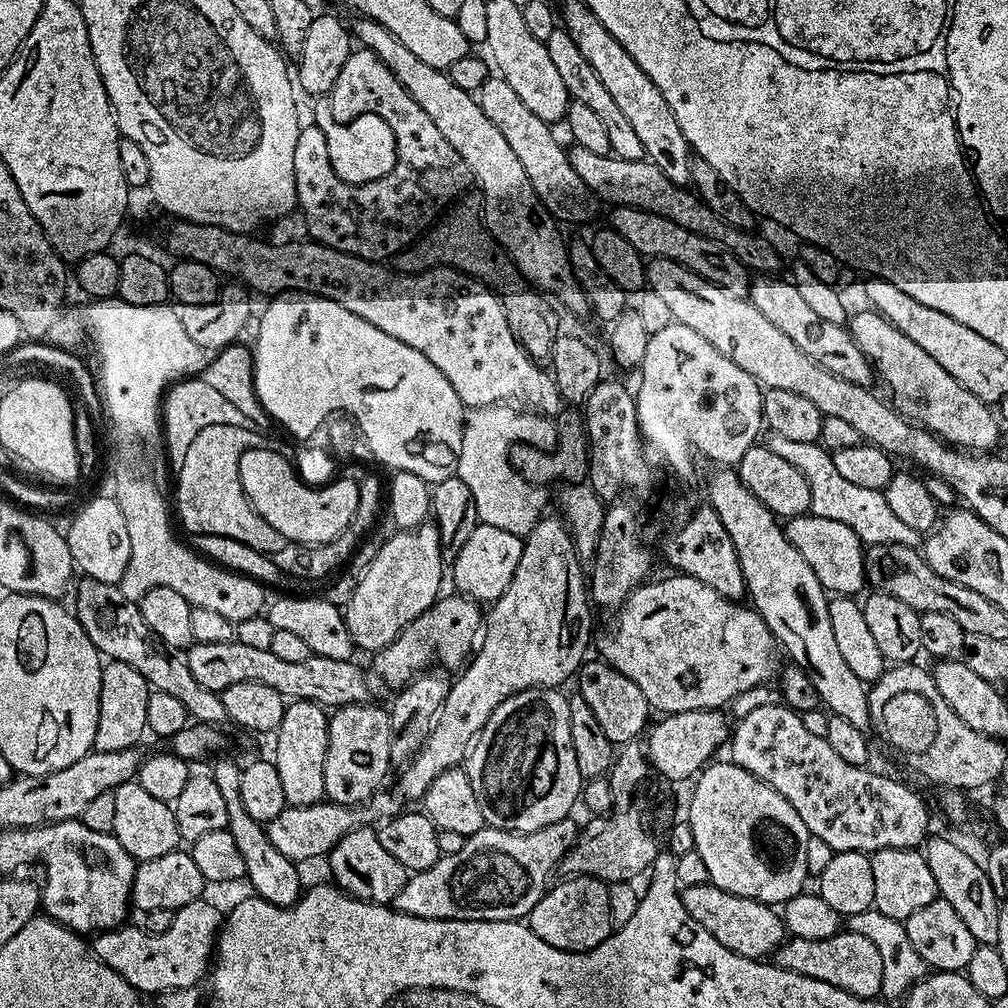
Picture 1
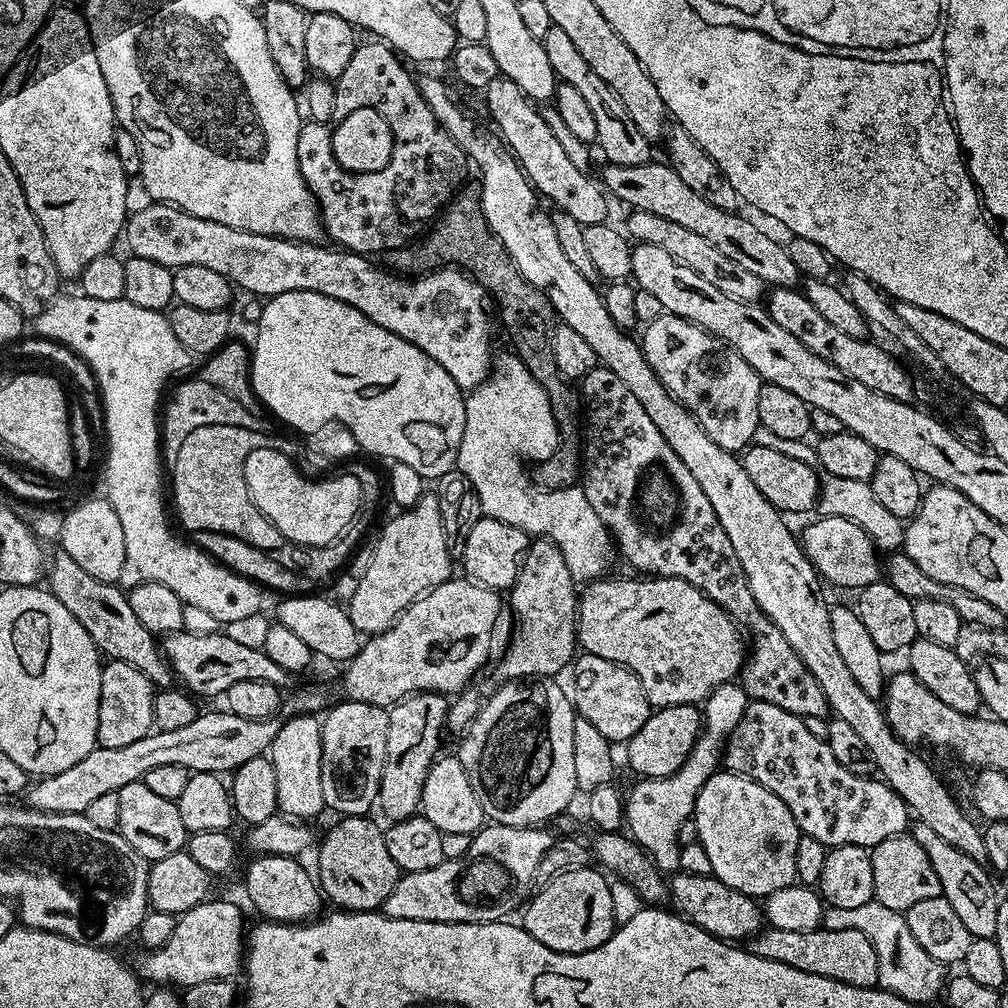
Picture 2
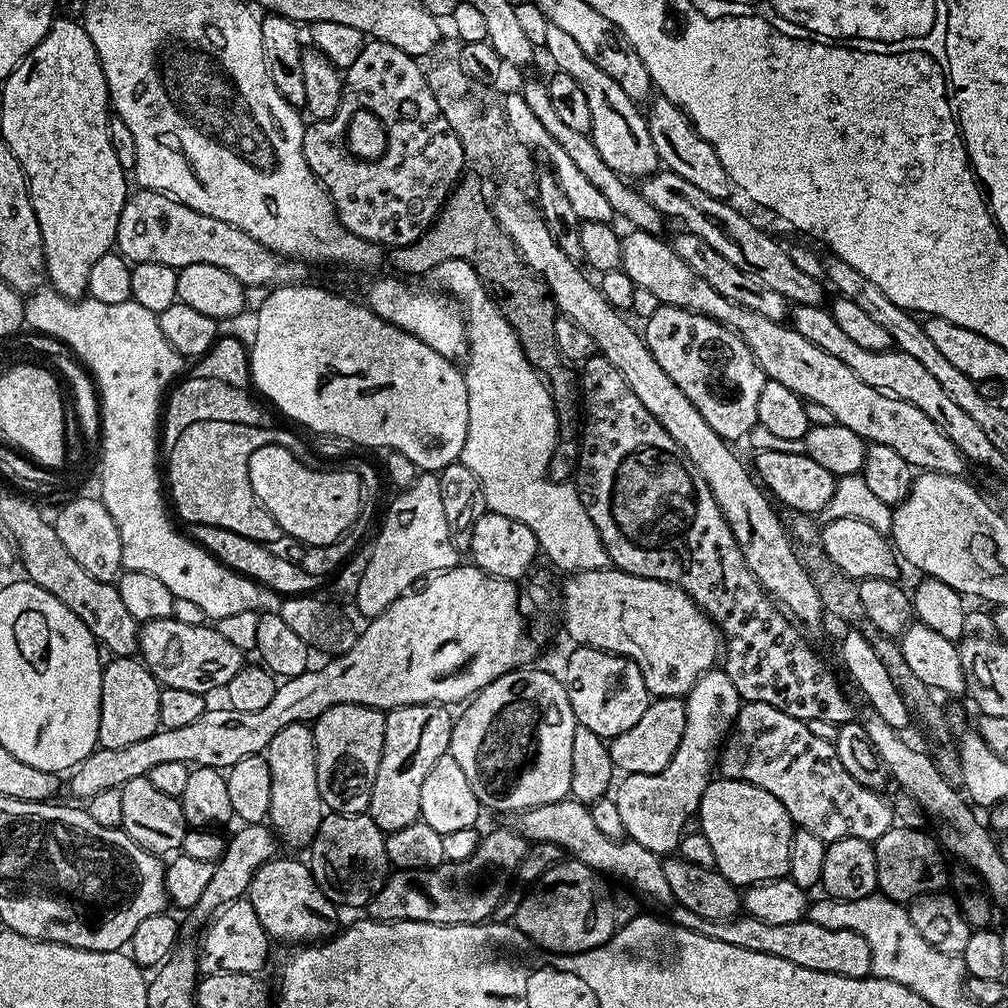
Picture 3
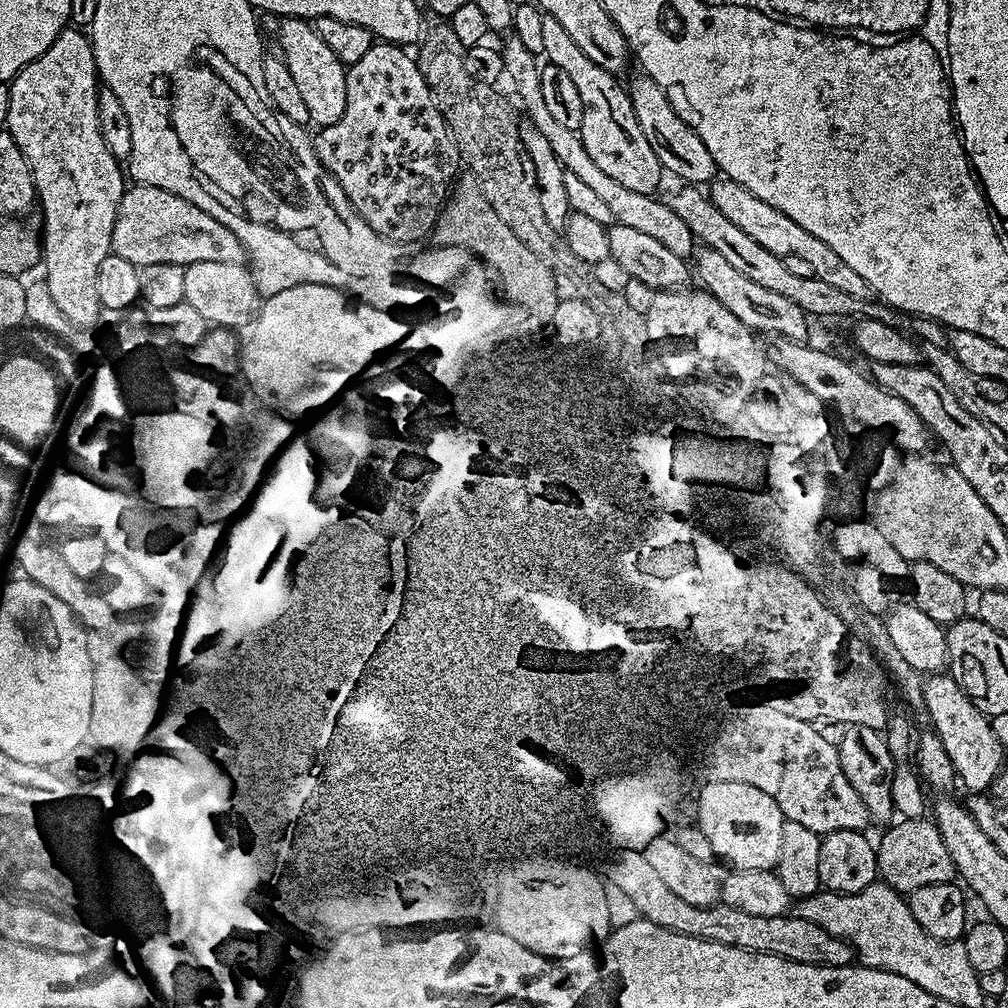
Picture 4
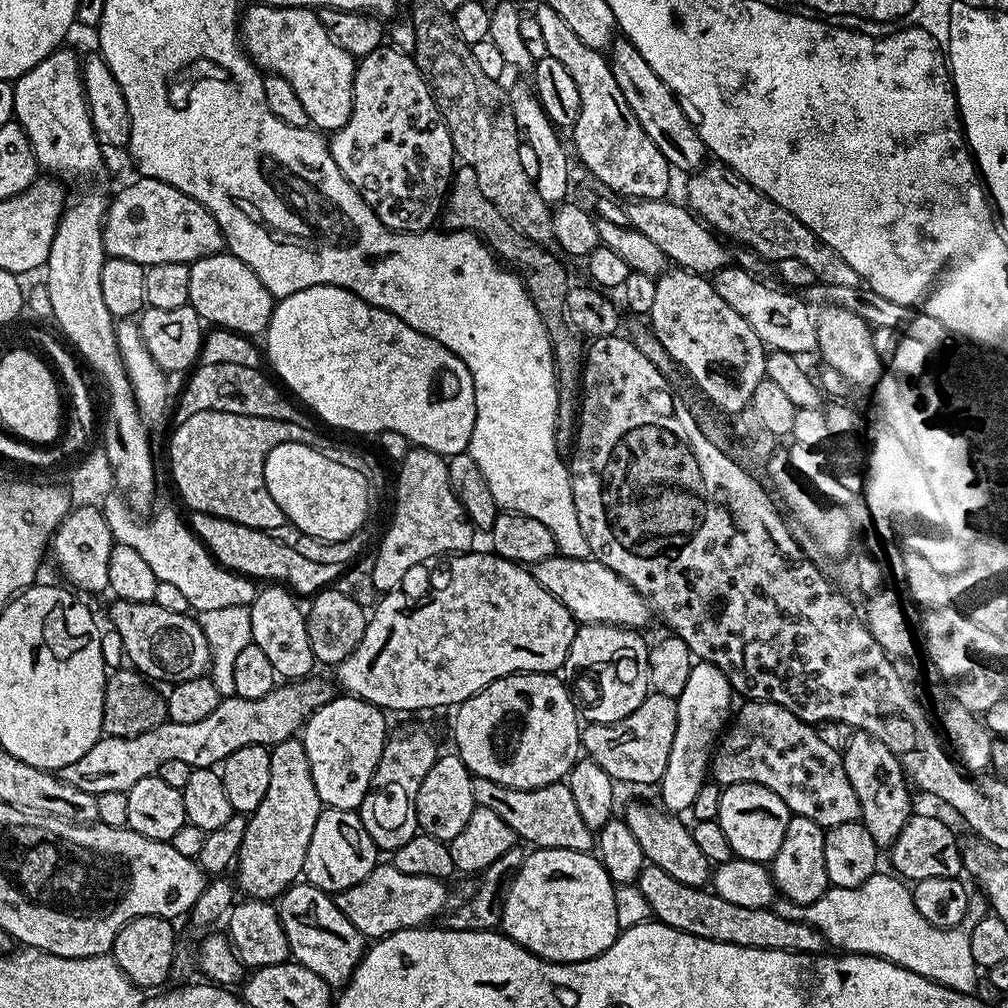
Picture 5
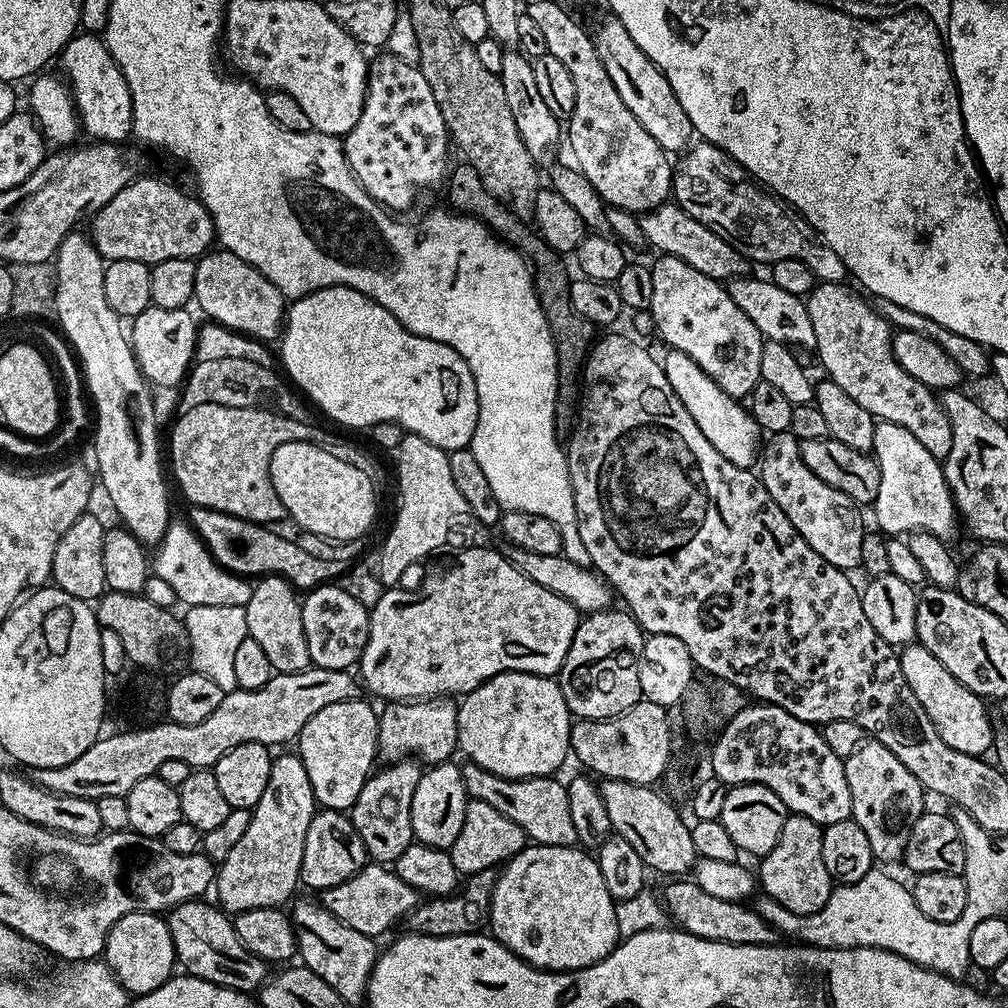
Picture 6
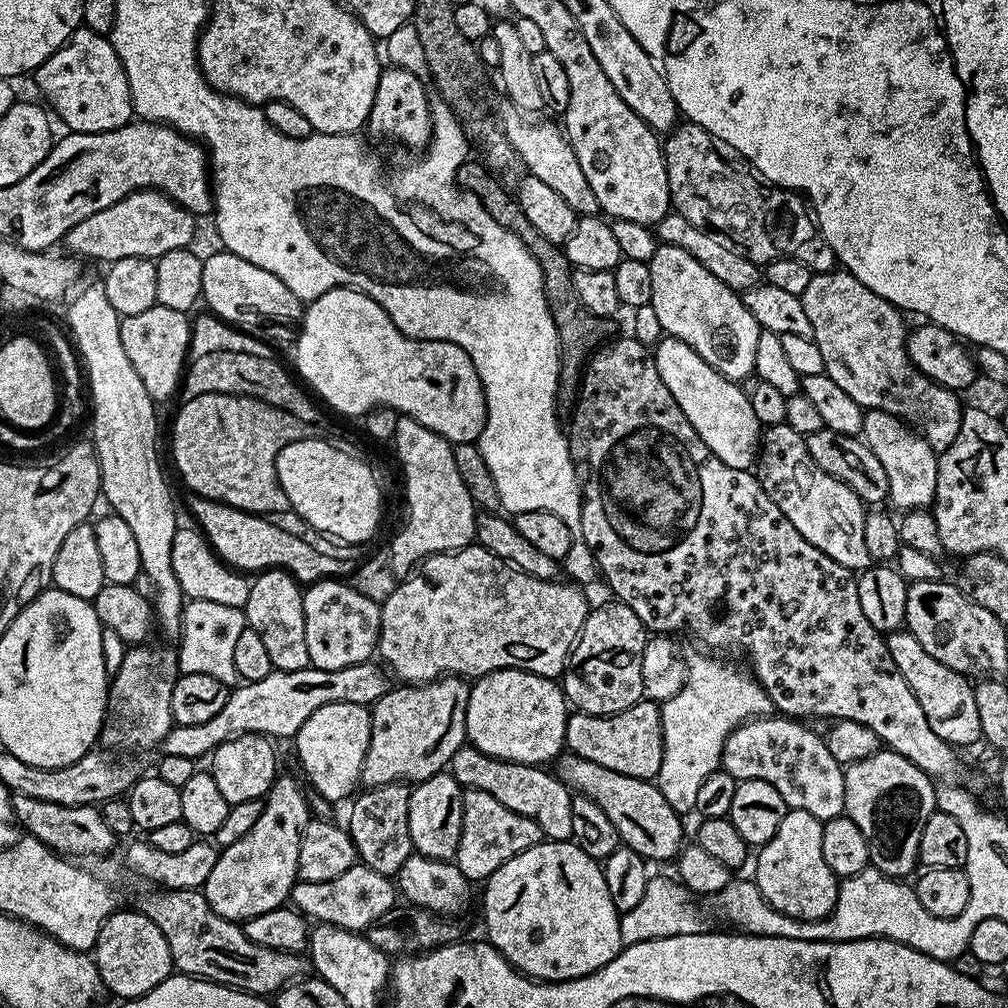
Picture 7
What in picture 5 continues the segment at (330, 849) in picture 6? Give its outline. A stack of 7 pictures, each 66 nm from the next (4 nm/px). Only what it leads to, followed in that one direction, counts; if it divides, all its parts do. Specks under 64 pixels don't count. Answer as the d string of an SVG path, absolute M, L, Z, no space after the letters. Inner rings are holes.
M321 807L318 822L314 822L314 834L310 834L310 846L306 846L303 879L329 894L345 892L350 886L358 886L377 863L376 843L370 834L366 834L359 811Z

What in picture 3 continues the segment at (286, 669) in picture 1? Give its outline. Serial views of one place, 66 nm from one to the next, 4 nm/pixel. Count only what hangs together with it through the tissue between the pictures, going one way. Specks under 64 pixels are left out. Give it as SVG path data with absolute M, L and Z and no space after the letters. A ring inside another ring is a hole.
M169 618L143 621L139 629L139 659L163 687L211 694L215 688L227 689L230 678L246 667L246 652L224 637L219 627L207 623L191 625Z

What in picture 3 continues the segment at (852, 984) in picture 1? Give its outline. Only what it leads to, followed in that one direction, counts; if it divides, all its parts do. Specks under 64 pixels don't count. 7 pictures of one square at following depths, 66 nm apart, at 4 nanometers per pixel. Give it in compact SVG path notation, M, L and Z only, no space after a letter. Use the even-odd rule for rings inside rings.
M679 906L673 909L671 923L681 924L683 928L701 932L703 936L715 940L730 942L730 946L742 946L742 950L786 958L786 962L794 962L794 966L806 966L806 970L842 974L842 978L862 978L872 971L870 946L866 946L866 938L862 938L862 934L854 930L826 930L826 926L818 926L807 918L790 922L787 926L770 926L770 922L758 922L758 918L747 914L721 922L698 918L698 914Z

